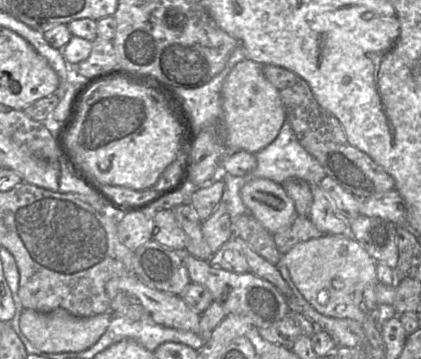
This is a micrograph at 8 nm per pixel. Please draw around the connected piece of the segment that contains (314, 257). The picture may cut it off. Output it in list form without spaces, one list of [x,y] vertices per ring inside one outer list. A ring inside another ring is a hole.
[[[323,235],[295,244],[281,256],[291,279],[320,314],[362,323],[376,308],[376,261],[351,235]]]

